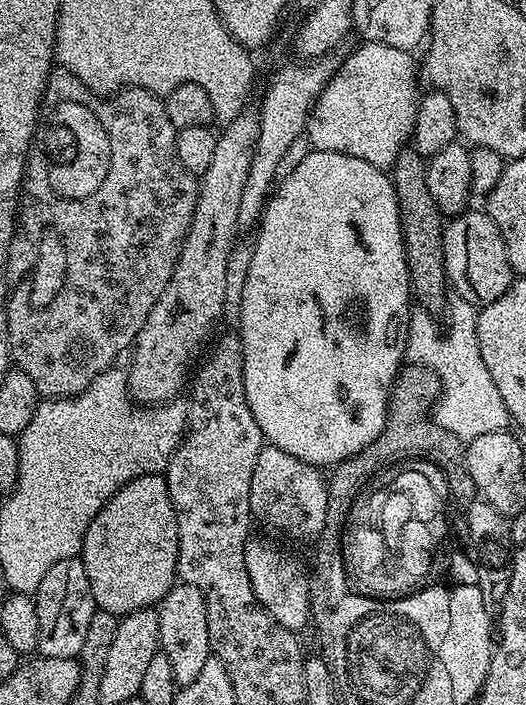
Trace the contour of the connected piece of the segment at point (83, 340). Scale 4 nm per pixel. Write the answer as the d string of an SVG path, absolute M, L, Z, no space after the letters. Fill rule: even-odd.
M59 66L53 67L48 76L44 90L50 90L54 98L86 98L86 106L96 112L104 128L112 134L112 174L108 175L106 186L102 190L94 190L92 198L82 196L70 196L60 192L54 184L48 184L48 164L44 164L43 170L37 172L28 170L24 173L22 196L28 200L44 200L41 204L21 203L18 208L18 234L13 236L12 245L8 248L8 355L11 363L22 370L22 374L30 374L34 386L44 398L59 398L61 396L75 396L77 392L92 381L93 376L103 372L117 363L120 352L127 353L135 345L136 335L142 330L150 310L158 302L158 298L166 290L170 282L172 272L176 268L176 260L180 257L180 247L184 244L186 234L190 230L190 222L194 218L196 199L200 193L197 173L186 170L178 159L176 149L176 133L178 129L170 122L170 114L166 114L164 102L161 97L153 92L147 92L144 88L121 88L119 92L105 98L99 92L92 92L74 74L70 74ZM108 124L136 124L136 132L128 128L128 132L112 132Z

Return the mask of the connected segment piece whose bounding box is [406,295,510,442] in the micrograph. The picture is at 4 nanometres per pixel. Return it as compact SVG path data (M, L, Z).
M453 295L446 304L448 325L444 332L436 325L437 317L423 310L413 311L408 323L408 347L406 356L409 361L417 360L417 365L438 374L440 379L440 396L434 405L434 419L442 430L456 436L461 442L478 438L482 434L505 431L509 427L510 417L506 410L506 402L502 402L502 394L498 394L498 386L494 386L494 378L490 378L490 370L486 370L486 362L482 362L482 350L478 350L478 318L477 305L466 302L460 296Z

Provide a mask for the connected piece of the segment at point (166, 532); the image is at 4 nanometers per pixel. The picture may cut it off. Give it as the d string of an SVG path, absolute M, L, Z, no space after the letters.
M160 474L139 476L123 484L90 522L84 535L82 559L86 566L86 578L90 582L90 590L99 611L111 612L119 618L140 608L159 605L178 580L178 526L176 511L168 493L167 479Z

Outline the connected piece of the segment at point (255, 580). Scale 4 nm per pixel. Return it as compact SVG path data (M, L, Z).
M249 538L244 547L244 557L252 589L261 606L272 615L274 622L278 622L278 626L286 626L286 630L297 634L303 633L312 612L312 596L308 593L308 576L303 566L272 540Z

